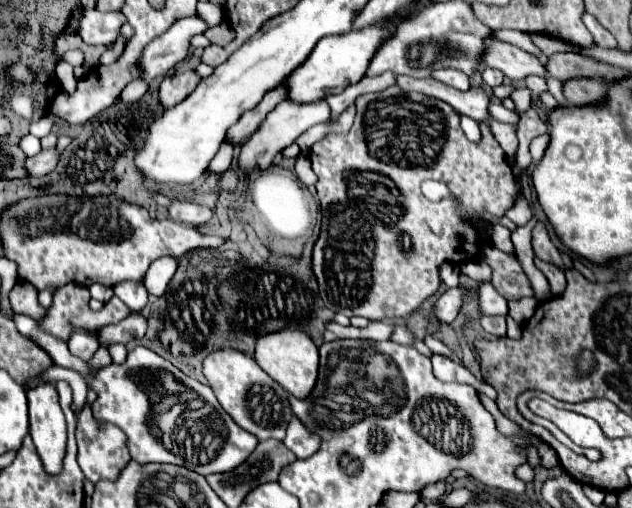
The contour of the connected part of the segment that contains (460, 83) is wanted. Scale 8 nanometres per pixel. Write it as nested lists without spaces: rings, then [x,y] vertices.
[[[435,69],[435,73],[431,73],[431,77],[441,83],[447,83],[455,89],[461,89],[461,91],[467,91],[471,87],[469,77],[461,71],[455,71],[455,69]]]

